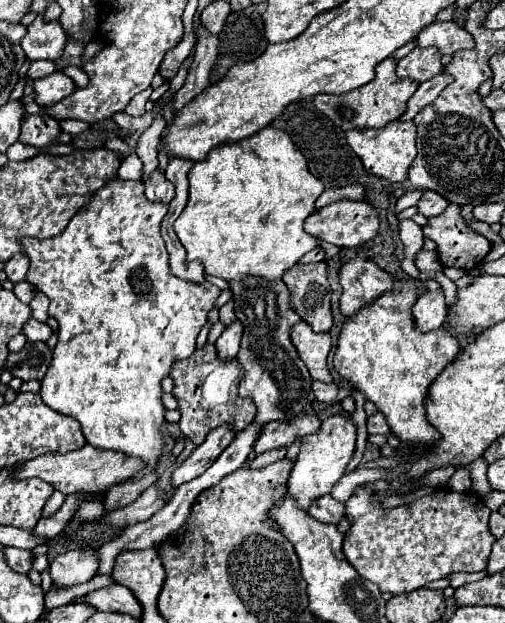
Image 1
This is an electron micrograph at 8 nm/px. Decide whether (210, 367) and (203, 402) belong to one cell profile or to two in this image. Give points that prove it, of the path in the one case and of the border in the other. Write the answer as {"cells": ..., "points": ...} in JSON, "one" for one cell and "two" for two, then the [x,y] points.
{"cells":"one","points":[[218,369]]}

